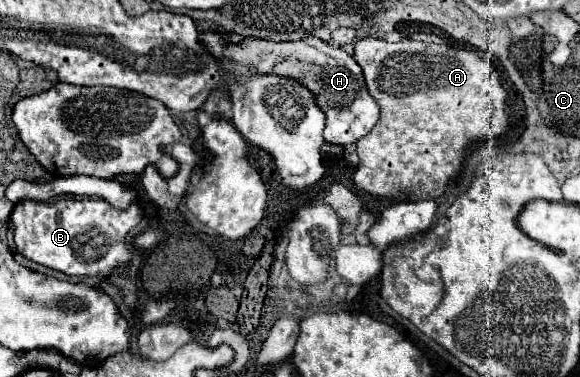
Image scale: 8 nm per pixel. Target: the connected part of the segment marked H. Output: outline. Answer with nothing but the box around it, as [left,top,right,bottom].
[201,31,379,143]

